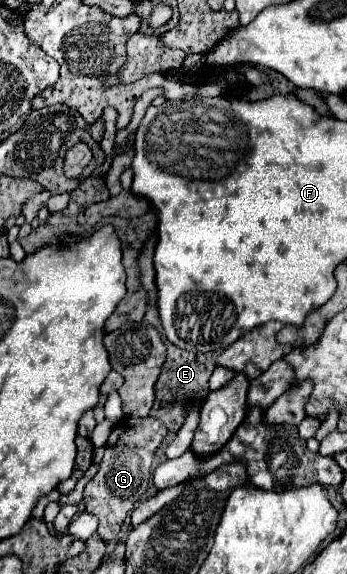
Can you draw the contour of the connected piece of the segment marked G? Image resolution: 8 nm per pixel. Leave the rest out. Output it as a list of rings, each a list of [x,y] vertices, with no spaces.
[[[123,418],[105,444],[105,456],[97,474],[85,486],[85,508],[99,518],[99,536],[103,542],[117,538],[129,510],[147,492],[151,480],[153,454],[167,436],[167,428],[155,418]]]

